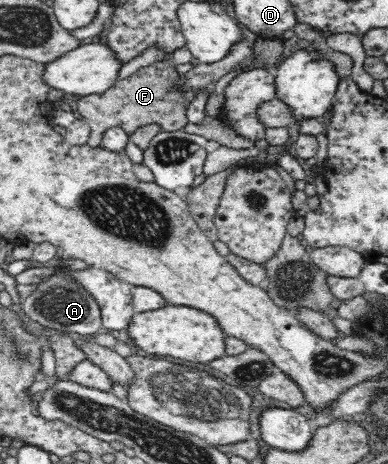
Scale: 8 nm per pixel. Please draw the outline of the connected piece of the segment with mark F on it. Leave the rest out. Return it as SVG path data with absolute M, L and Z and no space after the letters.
M156 62L148 67L140 68L131 76L118 79L112 88L104 94L82 96L78 100L77 115L90 124L90 134L86 144L98 147L102 134L110 126L118 126L131 135L137 128L145 124L160 124L161 130L180 131L189 123L186 116L187 106L184 106L182 96L185 92L171 92L174 82L179 80L180 74L175 72L175 63Z

